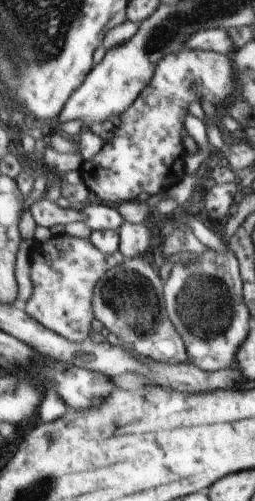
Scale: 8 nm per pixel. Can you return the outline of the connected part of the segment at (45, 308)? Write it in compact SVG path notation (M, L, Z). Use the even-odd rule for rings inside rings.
M67 233L53 235L52 238L44 242L36 241L36 246L32 248L32 280L34 282L34 296L25 305L26 310L36 320L45 324L48 328L58 332L62 336L74 342L86 342L92 334L94 328L94 290L98 282L102 280L111 270L117 266L122 266L127 261L127 256L120 250L116 254L106 254L100 250L92 238L80 238L68 235Z

